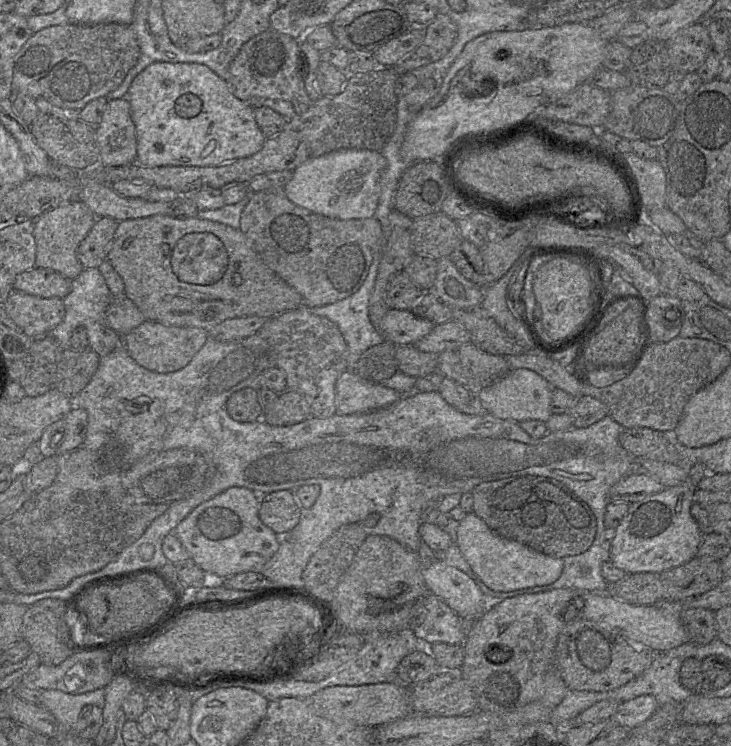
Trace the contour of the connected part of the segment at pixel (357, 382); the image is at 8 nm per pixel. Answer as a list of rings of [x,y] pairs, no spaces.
[[[345,371],[335,385],[336,414],[362,414],[398,401],[402,395],[381,383],[364,380],[354,372]]]

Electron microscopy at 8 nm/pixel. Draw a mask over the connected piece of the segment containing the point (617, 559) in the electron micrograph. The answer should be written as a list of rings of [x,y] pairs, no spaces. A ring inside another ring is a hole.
[[[696,463],[687,468],[686,480],[673,487],[629,504],[628,511],[615,528],[610,546],[610,561],[627,574],[660,574],[681,566],[697,556],[704,532],[690,514],[698,483],[708,475],[707,468]]]

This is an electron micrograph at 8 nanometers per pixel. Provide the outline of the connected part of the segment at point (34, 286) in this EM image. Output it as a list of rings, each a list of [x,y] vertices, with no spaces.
[[[34,267],[16,276],[13,291],[40,298],[64,299],[72,290],[71,281],[54,270]]]

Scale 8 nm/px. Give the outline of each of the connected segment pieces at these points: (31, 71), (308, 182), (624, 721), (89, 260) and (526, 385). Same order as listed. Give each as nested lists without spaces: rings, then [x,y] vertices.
[[[120,23],[66,24],[44,28],[26,41],[16,56],[12,90],[36,99],[44,98],[53,106],[82,110],[90,101],[114,91],[140,57],[137,36],[130,26]]]
[[[337,149],[311,159],[293,171],[291,180],[284,187],[287,198],[313,213],[330,218],[349,220],[373,217],[378,205],[380,177],[386,168],[386,159],[380,151],[368,149]]]
[[[642,695],[620,702],[609,719],[627,729],[633,729],[647,720],[658,708],[659,705],[652,695]]]
[[[97,217],[77,249],[77,258],[84,268],[98,268],[106,260],[118,223],[110,217]]]
[[[519,368],[512,369],[503,378],[482,389],[478,393],[478,398],[487,412],[499,419],[517,423],[525,420],[546,422],[552,414],[551,391],[552,387],[542,376],[532,370]]]

